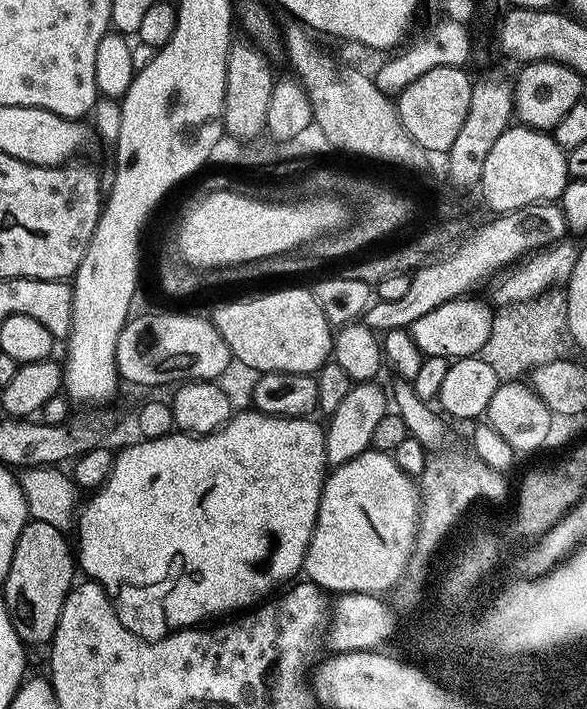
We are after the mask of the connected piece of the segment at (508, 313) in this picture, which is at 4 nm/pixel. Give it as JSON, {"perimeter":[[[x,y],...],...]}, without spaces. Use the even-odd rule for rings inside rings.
{"perimeter":[[[546,292],[541,296],[534,297],[528,301],[501,307],[493,317],[490,336],[483,346],[480,357],[493,366],[499,377],[504,380],[512,374],[514,378],[522,373],[524,375],[540,365],[550,363],[565,357],[564,340],[566,341],[566,331],[568,327],[568,303],[567,297],[557,292]]]}

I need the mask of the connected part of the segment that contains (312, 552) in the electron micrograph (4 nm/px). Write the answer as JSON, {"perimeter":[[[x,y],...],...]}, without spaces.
{"perimeter":[[[369,450],[358,454],[354,458],[350,458],[344,464],[335,465],[324,477],[324,489],[320,495],[316,525],[314,526],[312,537],[308,543],[308,549],[304,555],[303,575],[308,575],[305,577],[307,577],[311,583],[317,584],[319,588],[328,594],[343,594],[345,592],[373,593],[376,588],[384,588],[384,585],[392,584],[393,580],[396,580],[396,577],[400,575],[401,569],[404,567],[404,558],[407,555],[408,545],[414,541],[415,528],[418,526],[419,508],[420,489],[417,481],[404,473],[388,452]]]}

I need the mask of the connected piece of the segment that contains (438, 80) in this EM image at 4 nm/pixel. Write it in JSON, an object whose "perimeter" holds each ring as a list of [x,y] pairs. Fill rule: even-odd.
{"perimeter":[[[463,67],[434,68],[408,85],[396,98],[403,126],[430,154],[447,153],[466,120],[473,86],[472,78],[466,72]]]}

